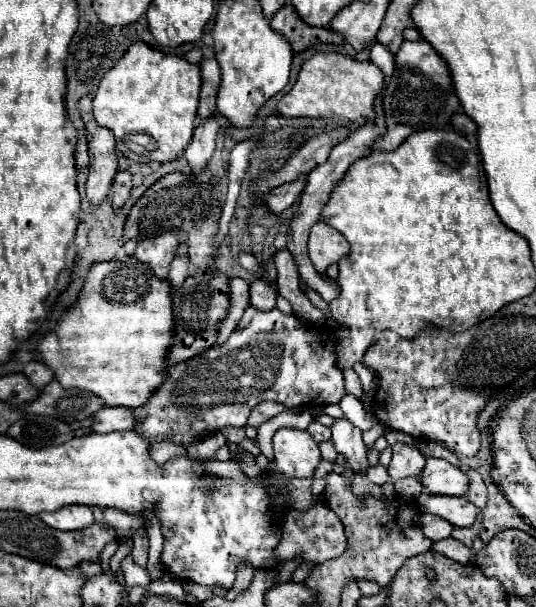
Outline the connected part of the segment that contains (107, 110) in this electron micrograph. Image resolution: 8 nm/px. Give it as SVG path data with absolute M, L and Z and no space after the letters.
M145 42L129 46L125 56L111 68L93 98L97 124L115 134L117 150L133 162L169 162L185 152L193 138L201 72L197 64L181 56L149 48Z

